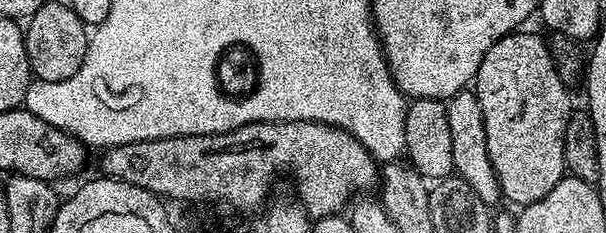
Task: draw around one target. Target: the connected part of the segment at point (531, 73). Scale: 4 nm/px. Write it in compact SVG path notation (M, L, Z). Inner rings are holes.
M516 30L500 40L485 54L473 81L473 91L485 114L485 142L489 146L489 162L497 174L502 199L526 206L545 198L553 186L563 179L565 154L565 126L573 111L572 94L563 84L555 68L554 58L546 39L527 30Z

